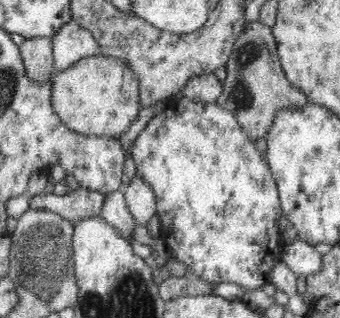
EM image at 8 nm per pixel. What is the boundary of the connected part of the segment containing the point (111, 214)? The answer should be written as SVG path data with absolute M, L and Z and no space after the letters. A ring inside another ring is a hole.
M123 189L106 194L101 217L113 226L122 238L132 241L132 232L138 224L127 208Z

